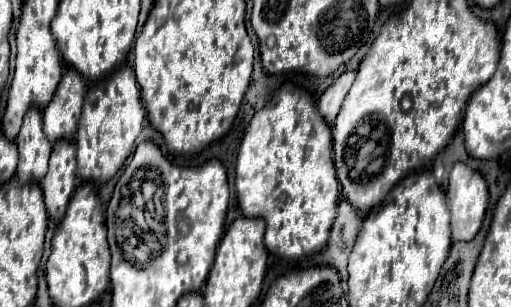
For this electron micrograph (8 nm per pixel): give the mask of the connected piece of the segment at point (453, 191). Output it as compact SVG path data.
M456 162L446 190L452 214L452 238L472 240L482 226L488 206L488 188L480 172L464 162Z

